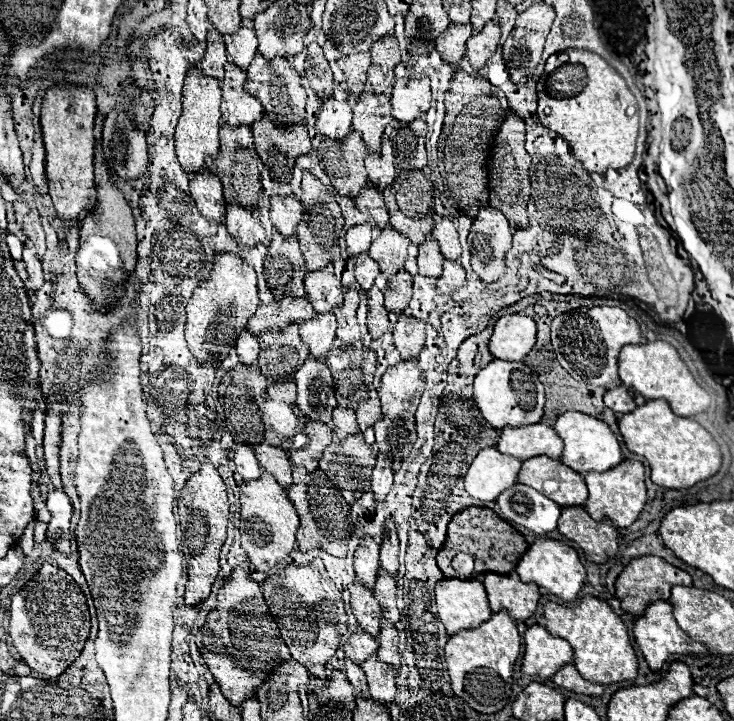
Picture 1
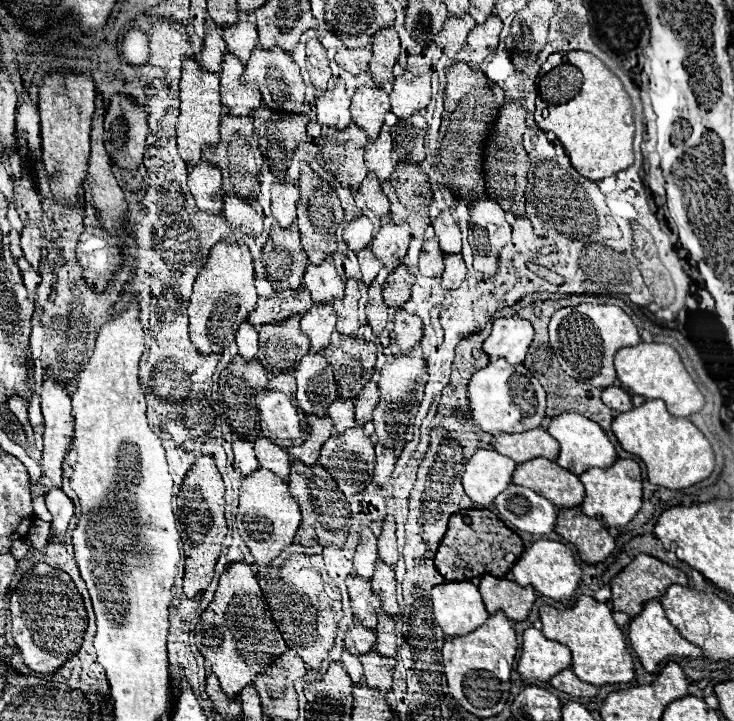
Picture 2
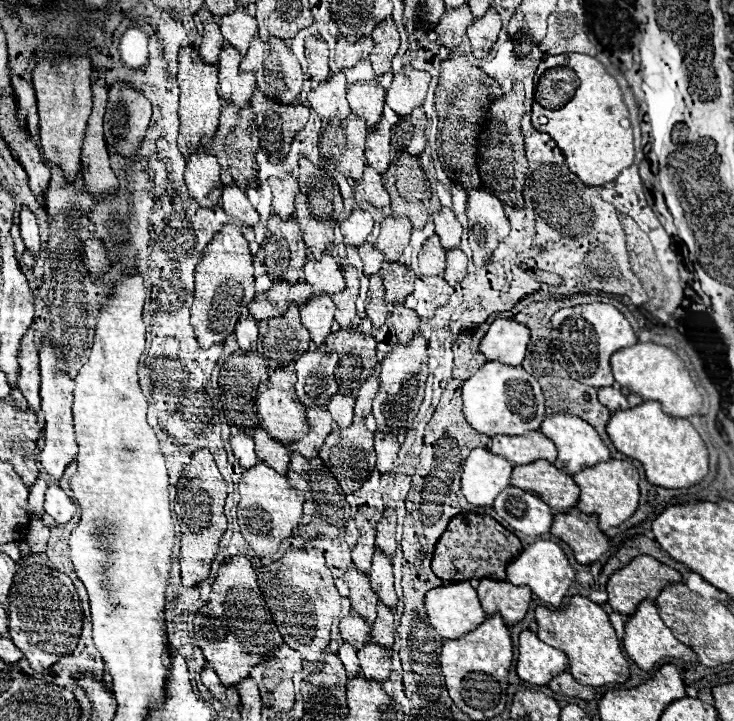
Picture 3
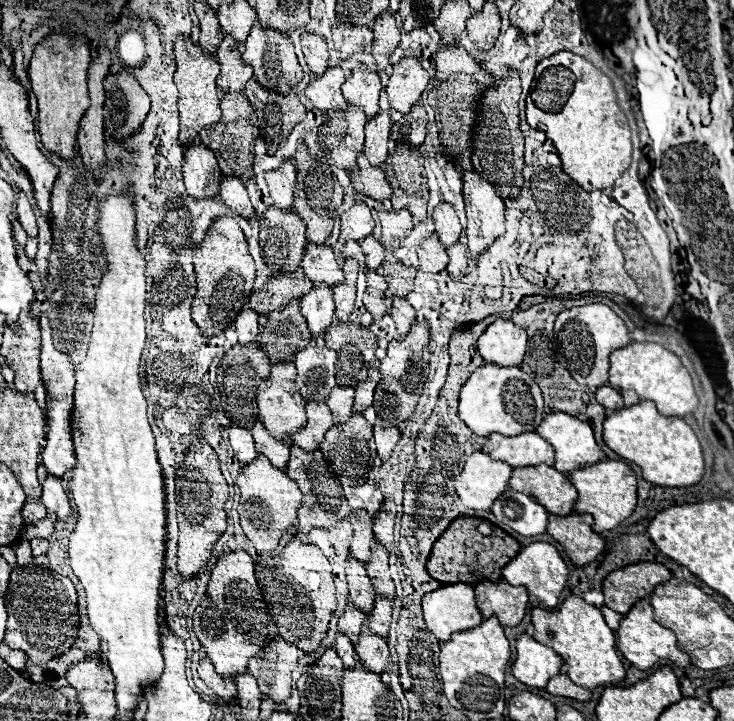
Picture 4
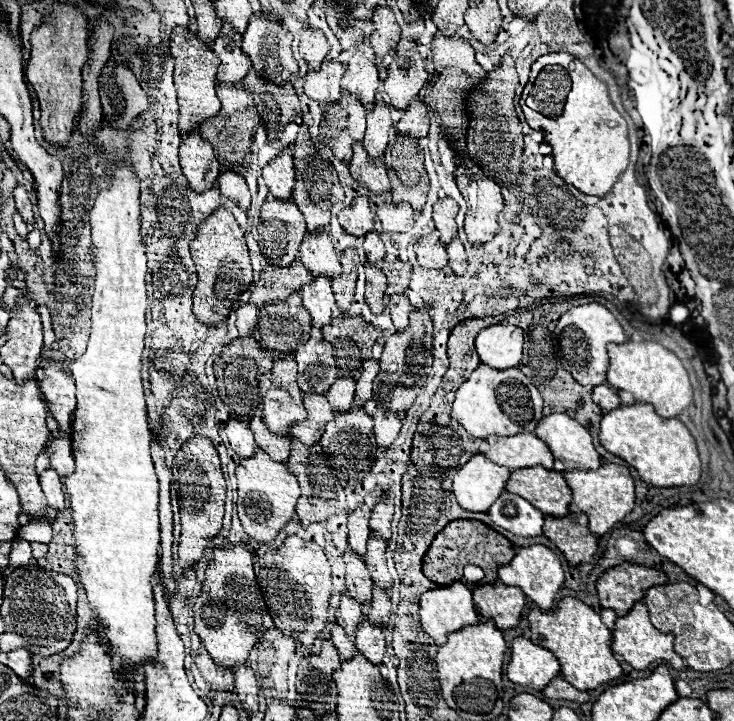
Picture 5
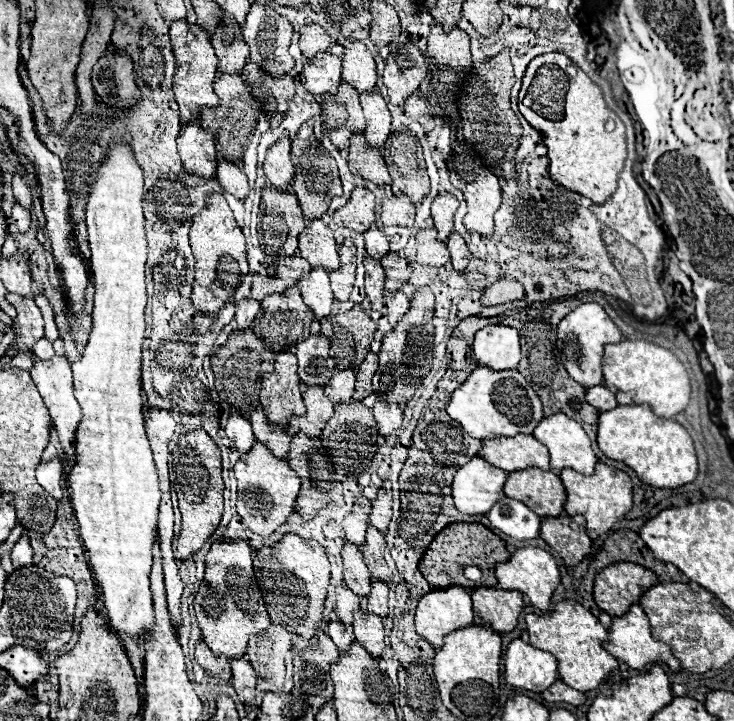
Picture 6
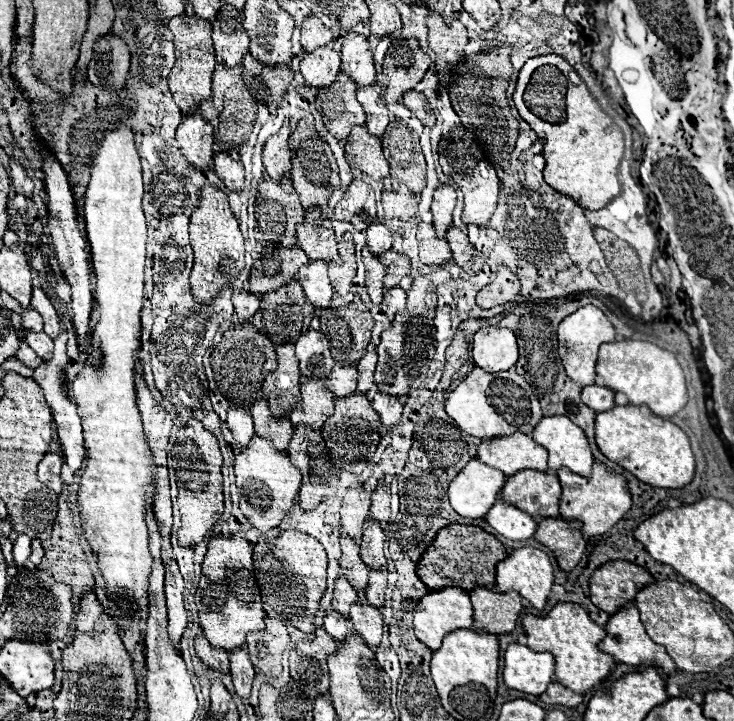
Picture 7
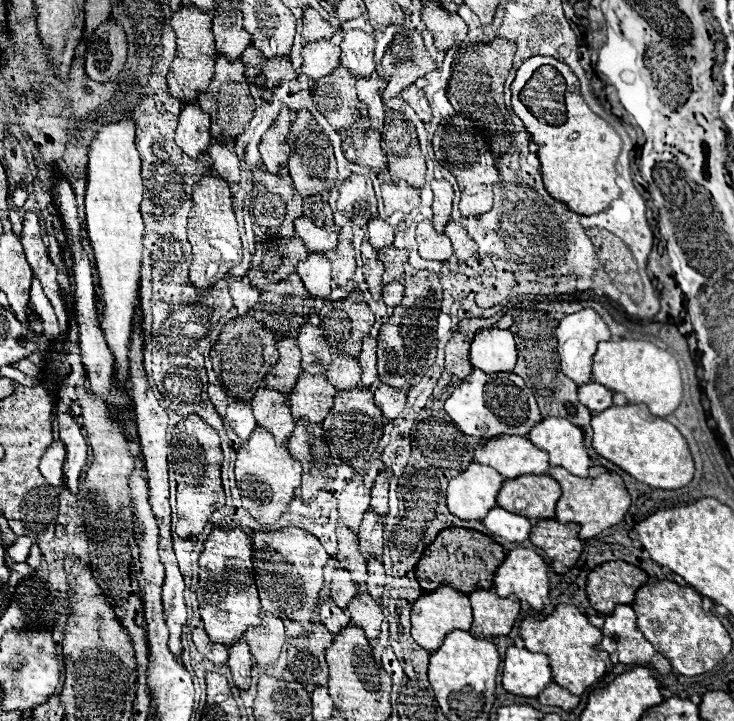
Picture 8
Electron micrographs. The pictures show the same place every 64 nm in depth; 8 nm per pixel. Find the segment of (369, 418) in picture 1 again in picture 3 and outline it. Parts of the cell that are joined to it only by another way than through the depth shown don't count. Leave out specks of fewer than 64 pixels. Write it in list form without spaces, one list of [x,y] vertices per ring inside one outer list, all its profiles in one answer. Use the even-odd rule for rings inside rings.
[[[370,376],[362,384],[362,388],[358,390],[358,394],[356,394],[356,406],[354,406],[356,420],[364,420],[370,414],[370,408],[372,408],[372,402],[374,402],[376,392],[378,392],[378,378],[376,376]]]

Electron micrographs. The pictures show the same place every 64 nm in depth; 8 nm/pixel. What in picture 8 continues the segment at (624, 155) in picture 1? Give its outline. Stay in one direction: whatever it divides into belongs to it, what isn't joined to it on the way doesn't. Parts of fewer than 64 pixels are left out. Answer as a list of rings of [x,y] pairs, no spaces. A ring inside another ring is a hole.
[[[578,86],[570,88],[570,94],[566,94],[568,120],[562,126],[542,124],[526,106],[514,110],[538,144],[544,186],[552,196],[582,216],[602,212],[620,196],[620,188],[616,186],[616,160],[622,150],[622,138],[604,118],[590,110]]]

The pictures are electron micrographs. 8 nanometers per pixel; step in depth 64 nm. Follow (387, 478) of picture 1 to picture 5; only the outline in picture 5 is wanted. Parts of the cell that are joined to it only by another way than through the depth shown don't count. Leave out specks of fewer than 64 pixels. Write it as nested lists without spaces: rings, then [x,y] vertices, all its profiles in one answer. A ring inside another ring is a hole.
[[[376,408],[374,412],[374,434],[376,434],[376,442],[382,450],[388,450],[390,444],[398,438],[402,428],[402,422],[396,414],[386,414],[384,410]]]

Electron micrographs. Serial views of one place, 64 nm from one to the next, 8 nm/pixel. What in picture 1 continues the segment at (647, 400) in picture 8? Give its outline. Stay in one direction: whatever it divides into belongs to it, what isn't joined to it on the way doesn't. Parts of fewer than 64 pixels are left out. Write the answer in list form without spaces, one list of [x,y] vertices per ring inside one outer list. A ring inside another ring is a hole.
[[[656,340],[642,346],[624,346],[618,358],[618,366],[620,366],[618,368],[620,382],[630,392],[642,394],[646,400],[654,400],[654,398],[668,400],[676,416],[690,418],[704,412],[710,406],[710,394],[694,380],[692,372],[688,370],[684,360],[678,356],[676,348],[670,346],[668,342]]]

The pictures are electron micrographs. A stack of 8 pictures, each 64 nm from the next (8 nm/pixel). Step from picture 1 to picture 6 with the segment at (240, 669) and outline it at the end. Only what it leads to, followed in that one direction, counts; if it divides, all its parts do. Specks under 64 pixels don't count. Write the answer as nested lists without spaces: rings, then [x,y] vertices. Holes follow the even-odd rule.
[[[244,540],[212,544],[206,554],[206,576],[194,598],[194,610],[208,648],[216,656],[224,654],[230,660],[244,656],[250,636],[268,628],[270,616],[252,570],[252,550]]]

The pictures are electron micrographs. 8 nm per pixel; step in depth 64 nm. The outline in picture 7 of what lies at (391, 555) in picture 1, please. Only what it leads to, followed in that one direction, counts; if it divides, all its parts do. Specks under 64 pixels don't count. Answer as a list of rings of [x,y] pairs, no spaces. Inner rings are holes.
[[[378,486],[372,494],[372,506],[370,506],[370,516],[376,522],[388,522],[390,520],[390,492],[384,486]]]

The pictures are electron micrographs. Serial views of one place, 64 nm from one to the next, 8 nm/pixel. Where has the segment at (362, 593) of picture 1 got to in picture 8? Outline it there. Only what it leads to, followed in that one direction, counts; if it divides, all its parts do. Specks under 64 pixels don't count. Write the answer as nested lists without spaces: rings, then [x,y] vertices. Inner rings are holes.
[[[340,526],[336,530],[338,534],[338,562],[342,568],[346,568],[352,576],[352,582],[356,586],[364,584],[368,580],[366,572],[366,558],[358,550],[358,536],[350,532],[346,526]]]

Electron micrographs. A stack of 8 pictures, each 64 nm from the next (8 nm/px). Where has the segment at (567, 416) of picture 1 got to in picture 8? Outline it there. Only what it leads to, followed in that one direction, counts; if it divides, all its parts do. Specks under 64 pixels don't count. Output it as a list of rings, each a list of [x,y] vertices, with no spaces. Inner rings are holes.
[[[544,418],[538,422],[530,436],[532,444],[550,454],[550,466],[562,466],[570,474],[586,478],[590,468],[590,456],[584,448],[582,430],[564,418]]]

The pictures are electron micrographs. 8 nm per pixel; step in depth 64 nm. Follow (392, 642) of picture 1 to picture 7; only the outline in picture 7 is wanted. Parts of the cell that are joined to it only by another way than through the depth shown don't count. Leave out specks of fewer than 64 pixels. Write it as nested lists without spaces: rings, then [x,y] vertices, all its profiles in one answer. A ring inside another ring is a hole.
[[[370,570],[370,582],[368,582],[366,598],[370,604],[374,604],[376,610],[384,608],[384,592],[386,592],[386,576],[378,570]]]

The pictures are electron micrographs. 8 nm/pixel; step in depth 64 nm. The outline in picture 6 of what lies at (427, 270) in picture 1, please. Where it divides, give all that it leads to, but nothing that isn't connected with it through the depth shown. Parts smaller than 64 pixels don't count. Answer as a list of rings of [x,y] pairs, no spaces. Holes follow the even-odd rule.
[[[434,228],[420,230],[416,236],[416,248],[418,248],[418,264],[422,266],[446,266],[450,262],[450,254],[446,250],[446,244],[440,242],[438,232]]]

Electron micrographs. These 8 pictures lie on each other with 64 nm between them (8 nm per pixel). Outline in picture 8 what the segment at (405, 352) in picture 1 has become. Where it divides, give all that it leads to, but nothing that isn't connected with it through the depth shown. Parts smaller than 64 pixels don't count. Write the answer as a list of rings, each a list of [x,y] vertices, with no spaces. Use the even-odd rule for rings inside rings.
[[[390,282],[382,288],[382,300],[388,306],[388,314],[392,314],[392,310],[396,308],[396,304],[400,304],[402,298],[404,298],[404,286],[400,282]]]

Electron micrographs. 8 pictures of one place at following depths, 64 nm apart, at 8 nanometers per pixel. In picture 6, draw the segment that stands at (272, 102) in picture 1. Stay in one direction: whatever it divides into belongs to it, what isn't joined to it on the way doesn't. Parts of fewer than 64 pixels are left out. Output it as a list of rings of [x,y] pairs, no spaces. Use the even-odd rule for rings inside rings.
[[[252,4],[250,12],[246,16],[246,22],[242,26],[242,36],[250,48],[250,60],[256,62],[268,76],[280,78],[294,70],[296,62],[288,52],[288,46],[292,40],[292,26],[286,18],[276,14],[274,8],[270,8],[268,4]]]

